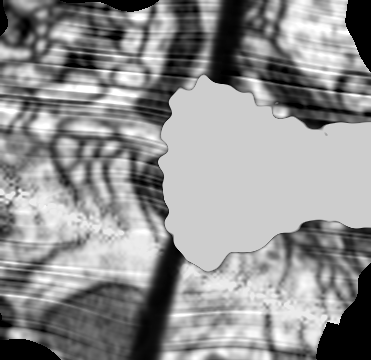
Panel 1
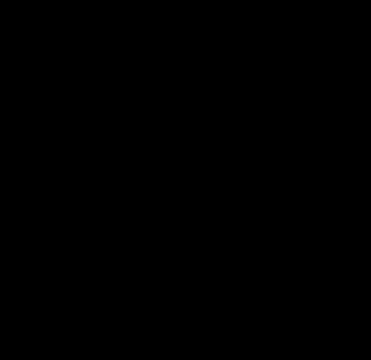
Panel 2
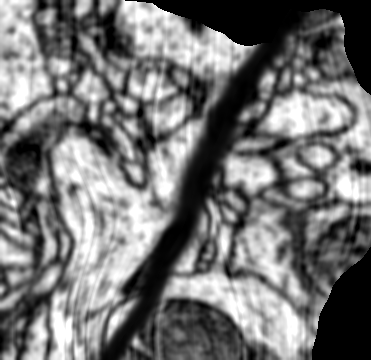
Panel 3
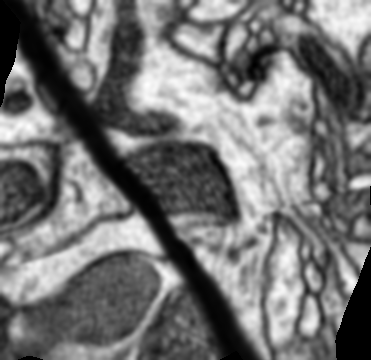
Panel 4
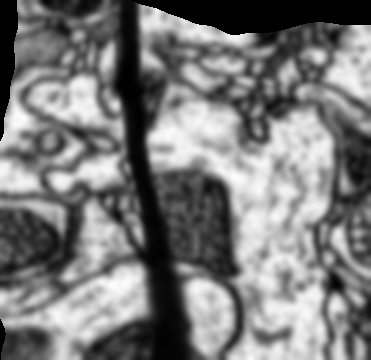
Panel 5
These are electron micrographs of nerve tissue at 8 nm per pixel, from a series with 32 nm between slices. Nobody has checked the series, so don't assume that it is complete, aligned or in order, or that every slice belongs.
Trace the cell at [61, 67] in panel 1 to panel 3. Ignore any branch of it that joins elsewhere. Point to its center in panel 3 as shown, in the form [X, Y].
[284, 84]

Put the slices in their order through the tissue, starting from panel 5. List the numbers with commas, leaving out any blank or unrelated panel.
5, 3, 4, 1

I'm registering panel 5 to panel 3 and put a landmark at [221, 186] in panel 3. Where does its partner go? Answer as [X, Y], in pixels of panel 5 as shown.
[123, 180]

